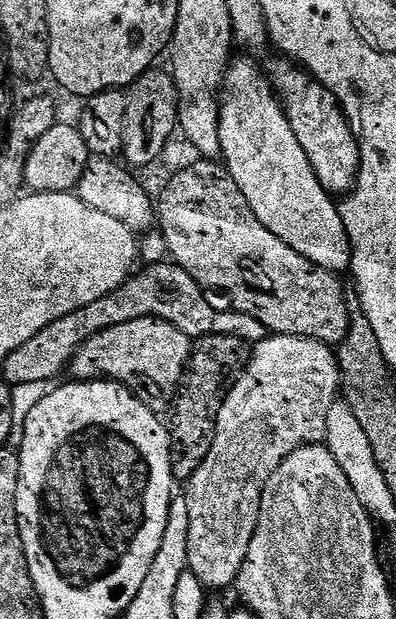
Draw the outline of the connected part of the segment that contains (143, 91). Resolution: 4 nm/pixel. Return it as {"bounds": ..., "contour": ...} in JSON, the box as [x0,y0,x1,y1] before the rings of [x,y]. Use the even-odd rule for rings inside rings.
{"bounds":[122,68,179,166],"contour":[[[152,68],[131,83],[127,94],[127,111],[125,120],[127,127],[123,133],[122,157],[126,165],[151,166],[163,154],[167,141],[177,134],[179,121],[179,93],[175,87],[175,79],[170,73],[167,74],[160,68]]]}

